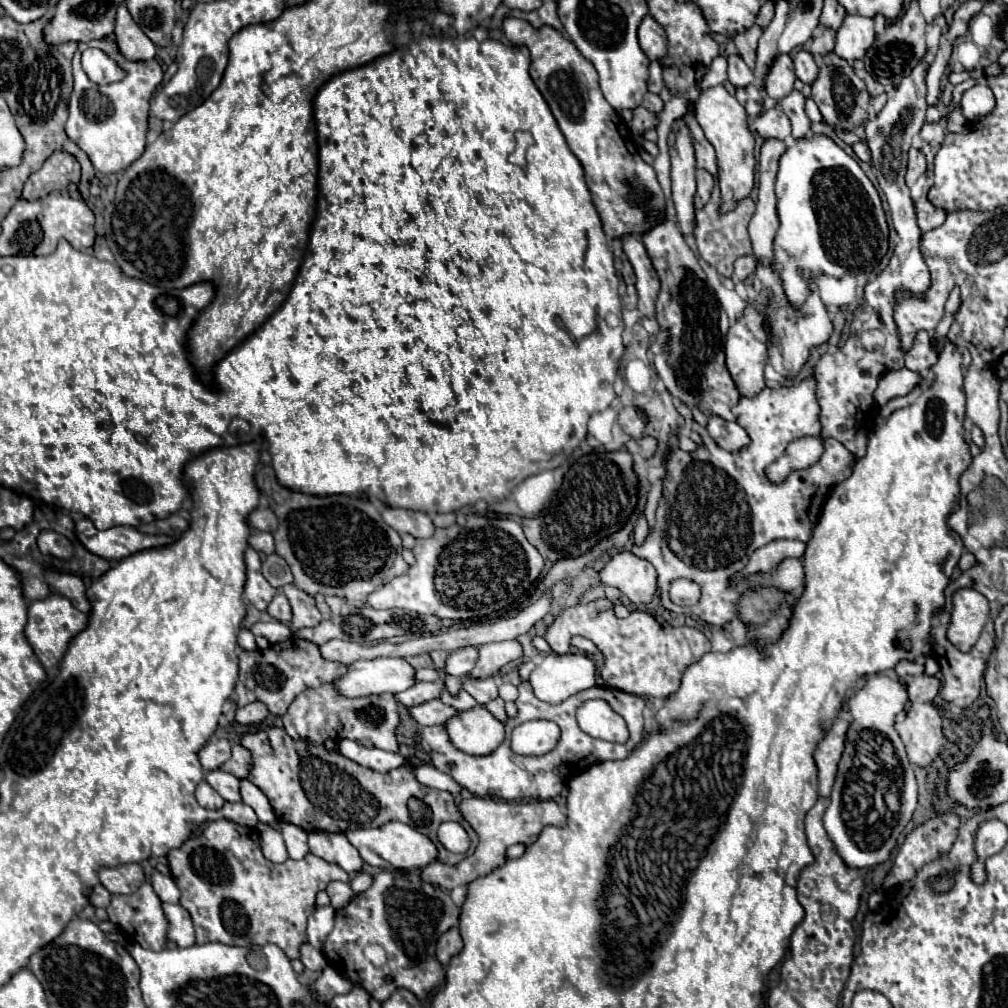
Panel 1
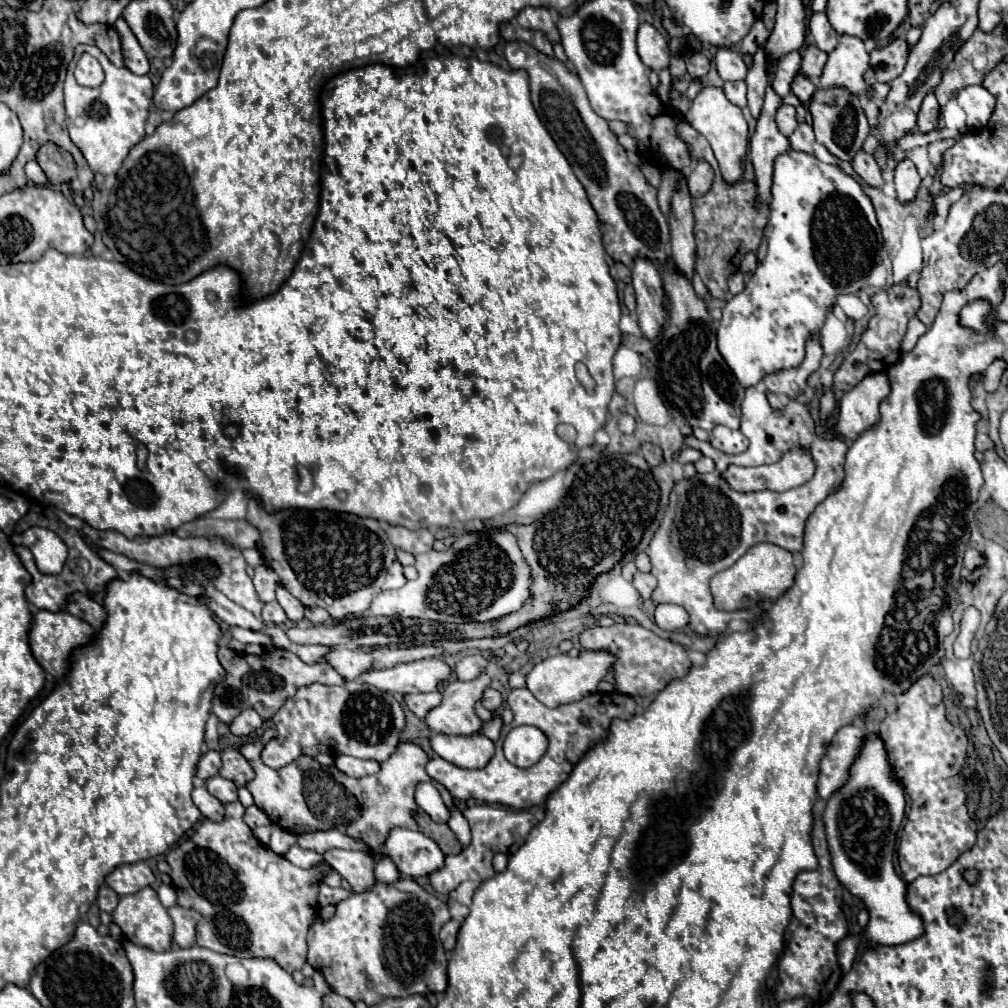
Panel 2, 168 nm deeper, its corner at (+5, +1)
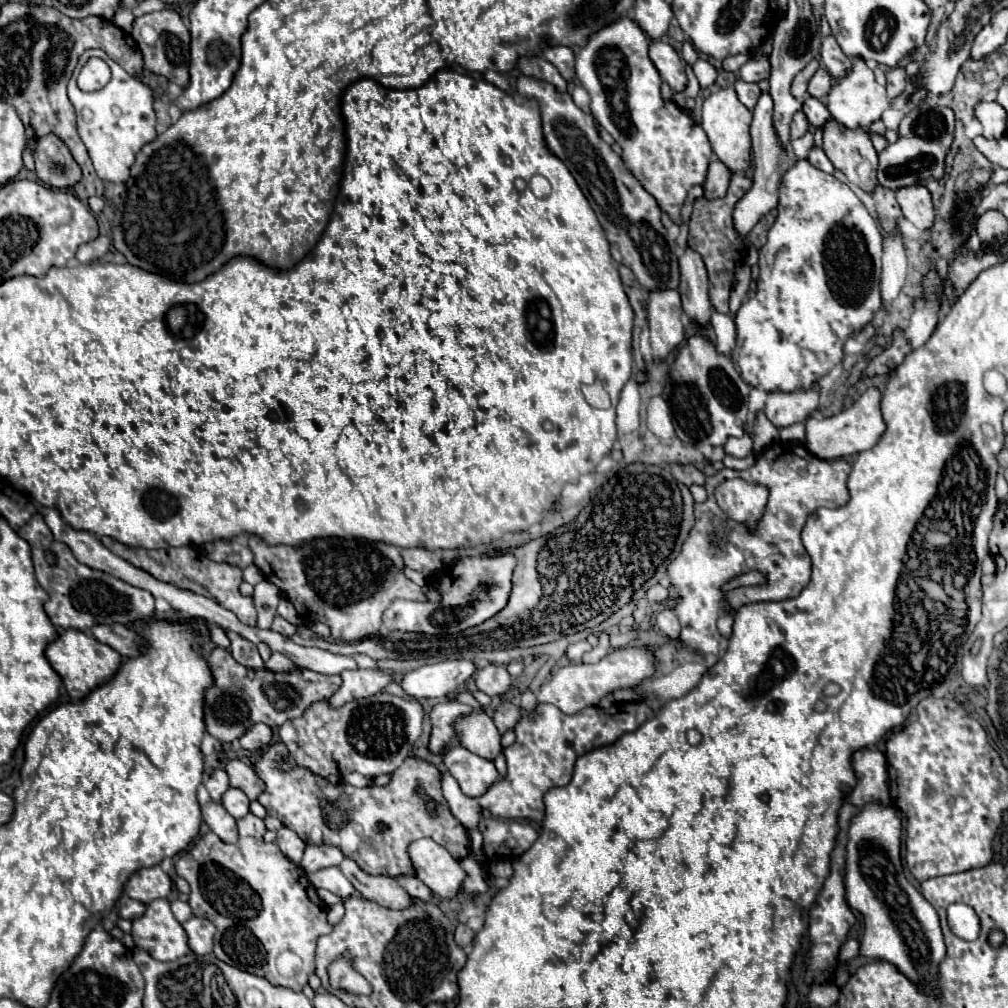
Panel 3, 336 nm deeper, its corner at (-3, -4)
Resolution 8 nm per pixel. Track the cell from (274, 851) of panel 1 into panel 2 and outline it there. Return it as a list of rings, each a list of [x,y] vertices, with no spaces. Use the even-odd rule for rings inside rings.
[[[272,826],[272,838],[270,838],[270,842],[268,842],[268,846],[270,846],[272,852],[284,856],[284,854],[290,850],[290,846],[294,846],[294,844],[296,844],[296,836],[294,836],[294,834],[286,832],[284,828]]]

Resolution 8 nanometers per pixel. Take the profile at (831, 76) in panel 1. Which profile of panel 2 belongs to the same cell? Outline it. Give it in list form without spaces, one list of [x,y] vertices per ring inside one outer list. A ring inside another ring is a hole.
[[[834,88],[830,92],[816,90],[810,102],[810,114],[814,118],[814,134],[816,142],[826,146],[836,158],[852,162],[852,158],[862,150],[864,140],[870,132],[868,120],[864,116],[864,110],[860,106],[860,100],[856,96],[850,96],[846,88]]]

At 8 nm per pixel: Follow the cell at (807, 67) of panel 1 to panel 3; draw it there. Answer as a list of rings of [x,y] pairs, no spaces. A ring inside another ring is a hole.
[[[810,95],[804,101],[804,113],[814,127],[822,127],[830,119],[830,111],[826,109],[826,105],[822,101],[818,101],[816,97],[810,97]]]

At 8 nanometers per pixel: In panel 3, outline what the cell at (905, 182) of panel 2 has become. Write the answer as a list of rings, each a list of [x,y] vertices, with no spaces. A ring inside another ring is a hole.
[[[910,185],[896,191],[896,201],[902,209],[902,215],[912,221],[918,229],[930,229],[934,223],[934,207],[930,191],[924,185]]]

